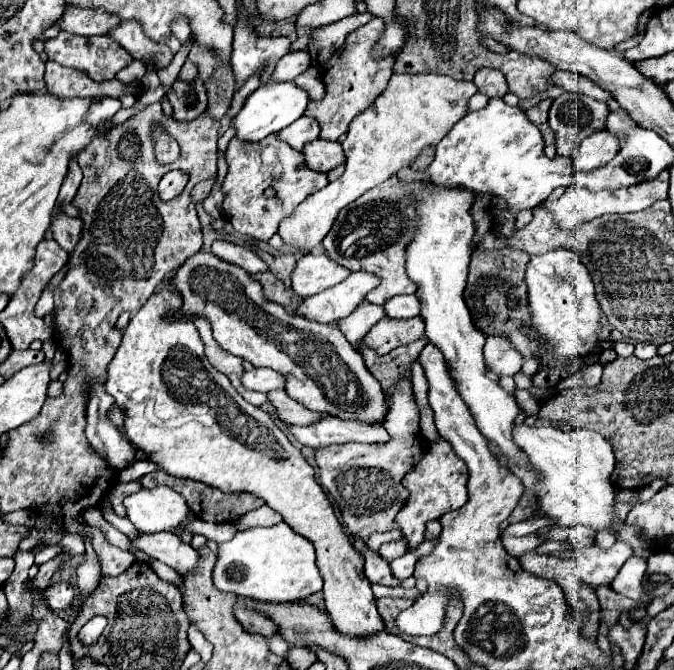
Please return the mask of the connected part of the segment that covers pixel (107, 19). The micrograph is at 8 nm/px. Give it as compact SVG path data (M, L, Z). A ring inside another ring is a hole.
M68 5L64 15L60 17L60 29L84 37L92 35L108 35L112 27L120 25L120 19L104 9L88 9Z

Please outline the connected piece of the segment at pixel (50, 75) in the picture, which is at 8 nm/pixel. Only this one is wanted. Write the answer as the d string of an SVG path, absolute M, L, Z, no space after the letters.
M48 61L46 63L46 89L50 95L58 97L58 99L74 99L74 97L118 97L122 95L126 89L130 89L134 95L138 91L138 81L132 83L130 87L122 85L120 81L112 79L112 81L104 81L104 83L96 83L92 81L86 71L78 71L72 67L64 67L58 65L56 61Z

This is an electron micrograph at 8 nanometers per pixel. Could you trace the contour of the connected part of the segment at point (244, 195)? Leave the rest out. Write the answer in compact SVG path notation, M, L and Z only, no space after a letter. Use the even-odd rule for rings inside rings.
M276 135L264 137L260 143L240 143L238 139L232 139L226 151L226 161L228 161L228 175L224 181L224 191L228 193L228 197L224 199L222 211L224 211L224 219L242 235L248 235L252 239L258 241L268 241L276 231L282 219L286 219L288 215L292 215L292 211L310 195L320 191L322 187L328 185L328 175L326 173L316 173L312 169L306 167L304 157L300 155L300 151L294 151L288 143L276 139ZM266 189L274 189L274 197L266 197L264 191Z

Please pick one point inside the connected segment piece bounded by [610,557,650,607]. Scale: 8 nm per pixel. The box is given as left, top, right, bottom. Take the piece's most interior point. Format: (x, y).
(628, 581)

